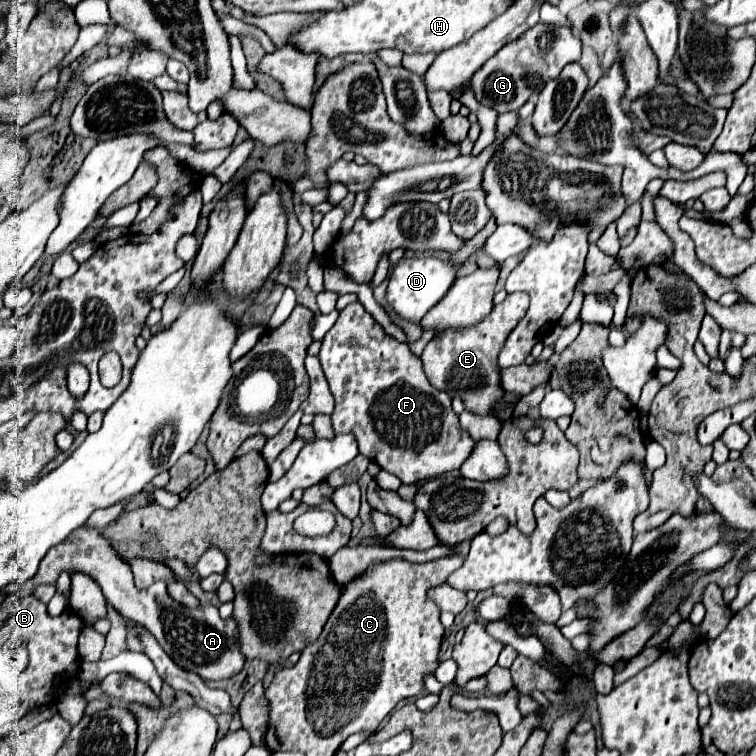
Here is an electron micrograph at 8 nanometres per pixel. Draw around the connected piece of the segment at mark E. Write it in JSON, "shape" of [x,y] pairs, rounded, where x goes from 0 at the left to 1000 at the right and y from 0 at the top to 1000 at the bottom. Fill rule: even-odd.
{"shape":[[[679,386],[649,410],[644,423],[634,426],[628,434],[618,434],[618,439],[591,439],[591,444],[570,450],[557,468],[560,489],[567,505],[594,524],[612,526],[615,542],[631,550],[655,550],[657,542],[665,542],[665,526],[671,519],[663,511],[663,487],[657,481],[657,474],[668,458],[671,444],[697,415],[697,407],[700,392],[694,386]]]}

